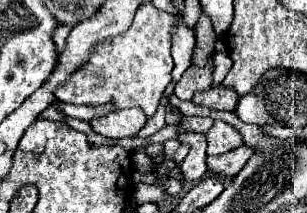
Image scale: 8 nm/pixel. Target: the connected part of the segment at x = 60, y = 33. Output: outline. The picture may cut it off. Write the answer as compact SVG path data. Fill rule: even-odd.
M57 25L57 27L55 27L55 31L53 31L53 41L55 41L55 45L57 45L57 55L63 53L65 41L67 41L71 29L73 29L73 25Z

